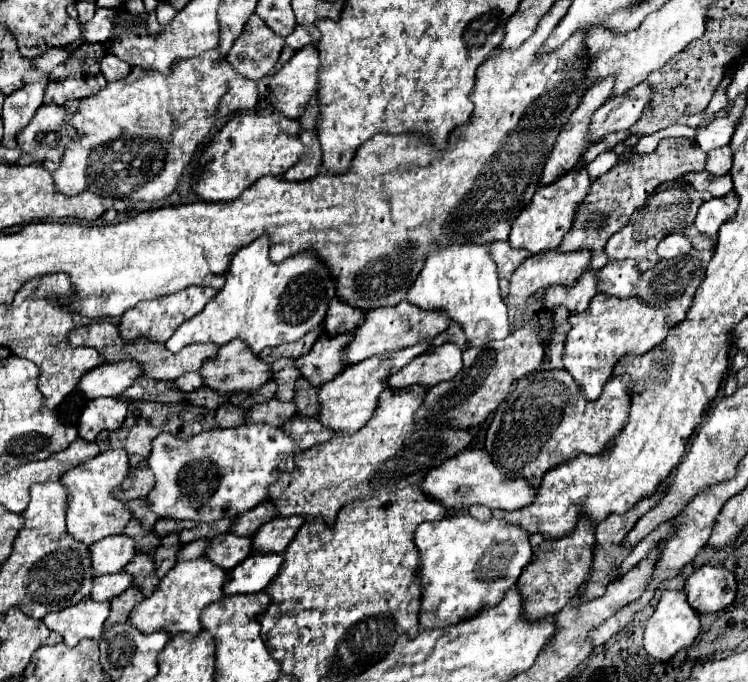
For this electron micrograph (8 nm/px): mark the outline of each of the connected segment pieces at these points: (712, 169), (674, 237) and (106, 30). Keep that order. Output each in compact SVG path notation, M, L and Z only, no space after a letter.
M728 146L716 148L708 152L708 162L706 162L706 172L712 176L724 176L732 168L732 152Z
M668 234L660 244L658 244L658 248L656 248L656 252L658 252L658 256L662 258L662 260L672 260L672 258L676 258L676 256L684 256L684 254L688 254L692 250L692 244L690 244L690 240L686 238L686 236L682 236L682 234Z
M98 8L94 18L88 24L84 24L84 28L82 28L82 34L86 36L86 42L88 44L108 42L112 38L118 14L120 14L118 8Z

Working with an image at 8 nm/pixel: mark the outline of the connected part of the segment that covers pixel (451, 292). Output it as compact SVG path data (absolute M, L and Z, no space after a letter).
M432 246L420 276L408 290L406 300L422 310L442 310L452 322L460 324L470 348L508 336L508 308L500 296L496 264L490 258L488 246Z

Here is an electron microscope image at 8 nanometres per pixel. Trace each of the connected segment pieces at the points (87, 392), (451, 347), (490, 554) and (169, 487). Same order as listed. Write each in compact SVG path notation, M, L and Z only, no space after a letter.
M132 360L120 362L120 364L100 364L92 368L92 372L86 372L78 384L78 392L84 394L88 400L94 398L116 398L126 388L132 386L132 382L140 376L140 370Z
M444 344L432 354L420 354L408 366L388 378L388 386L404 388L420 384L432 388L442 380L452 380L462 370L462 350L456 344Z
M454 514L440 522L424 522L414 532L414 544L420 552L420 586L422 586L422 608L418 614L420 628L444 628L448 624L458 624L476 616L484 608L500 604L504 594L516 584L520 572L528 564L532 550L528 542L528 532L520 526L512 526L504 520L490 518L488 522L478 522L470 514Z
M242 424L226 430L214 428L186 442L162 432L152 440L152 450L146 458L156 476L156 484L146 500L158 518L194 522L214 522L224 516L236 518L256 508L256 504L266 502L276 468L296 452L296 442L284 434L282 428L270 424Z

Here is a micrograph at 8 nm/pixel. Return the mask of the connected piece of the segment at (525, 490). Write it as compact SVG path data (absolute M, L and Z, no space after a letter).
M464 448L456 456L444 460L436 468L432 468L426 476L424 482L420 484L420 490L428 494L432 500L440 502L446 508L462 510L470 508L474 504L482 504L488 508L502 508L502 510L520 510L528 506L534 500L534 488L526 480L512 480L506 478L496 464L492 464L492 458L474 448Z

